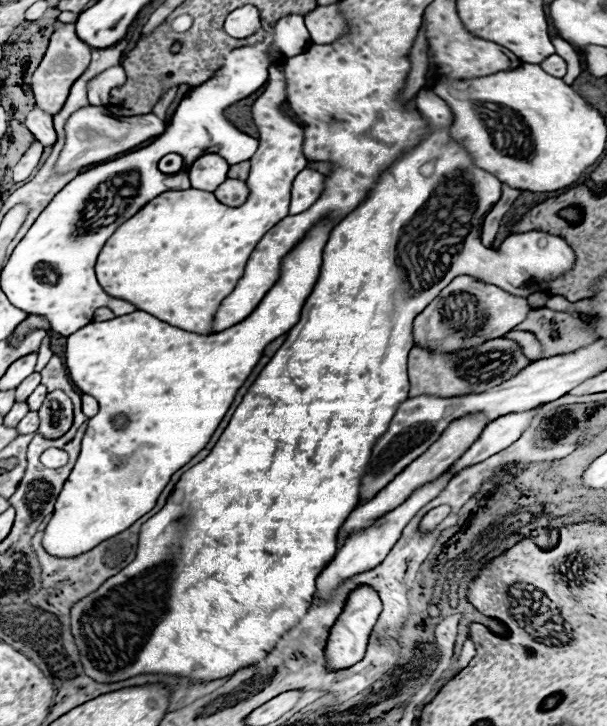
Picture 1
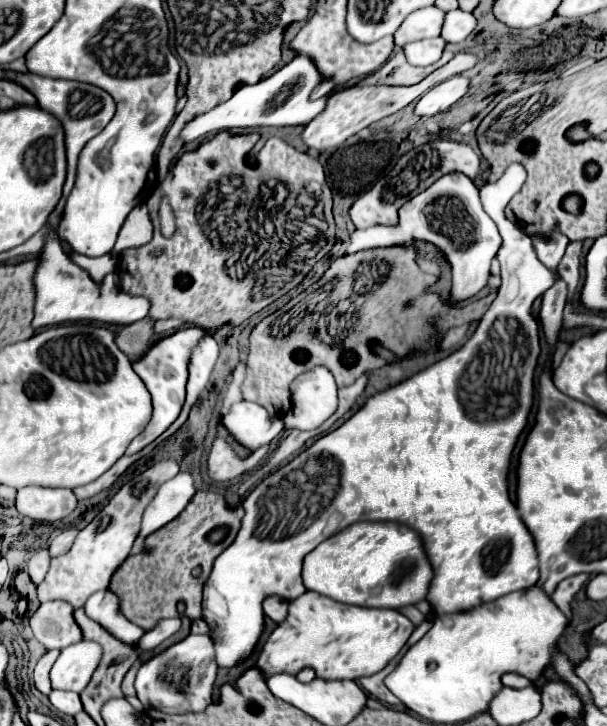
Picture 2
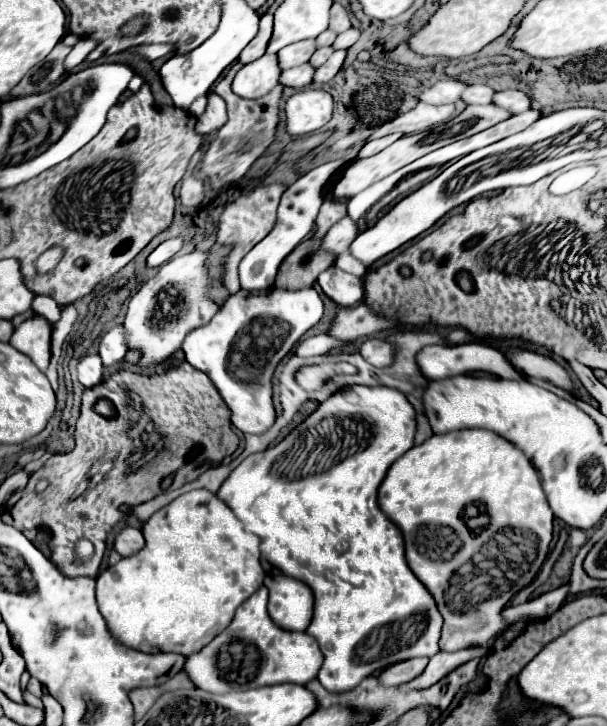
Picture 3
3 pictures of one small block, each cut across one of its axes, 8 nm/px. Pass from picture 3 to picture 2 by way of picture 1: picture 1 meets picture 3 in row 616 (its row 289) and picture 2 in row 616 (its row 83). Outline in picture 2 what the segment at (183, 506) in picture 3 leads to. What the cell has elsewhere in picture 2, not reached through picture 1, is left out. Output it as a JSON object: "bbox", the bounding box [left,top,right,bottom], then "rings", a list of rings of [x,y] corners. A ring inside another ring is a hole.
{"bbox":[264,598,288,622],"rings":[[[268,598],[264,602],[264,614],[274,622],[282,622],[286,618],[286,612],[288,612],[288,602],[280,598]]]}

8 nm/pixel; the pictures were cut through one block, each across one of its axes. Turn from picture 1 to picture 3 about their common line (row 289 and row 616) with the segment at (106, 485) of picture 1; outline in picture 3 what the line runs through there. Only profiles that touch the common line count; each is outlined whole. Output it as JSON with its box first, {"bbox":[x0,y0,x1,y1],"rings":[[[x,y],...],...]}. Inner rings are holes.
{"bbox":[264,576,314,630],"rings":[[[266,576],[264,586],[270,590],[270,618],[288,630],[306,630],[314,612],[314,594],[306,584],[290,576]]]}

